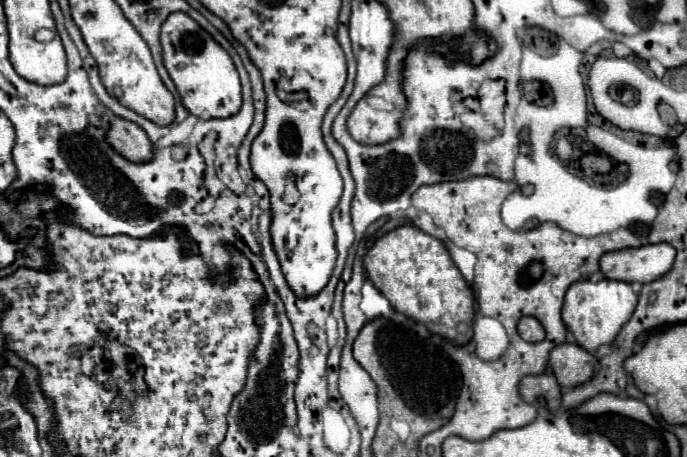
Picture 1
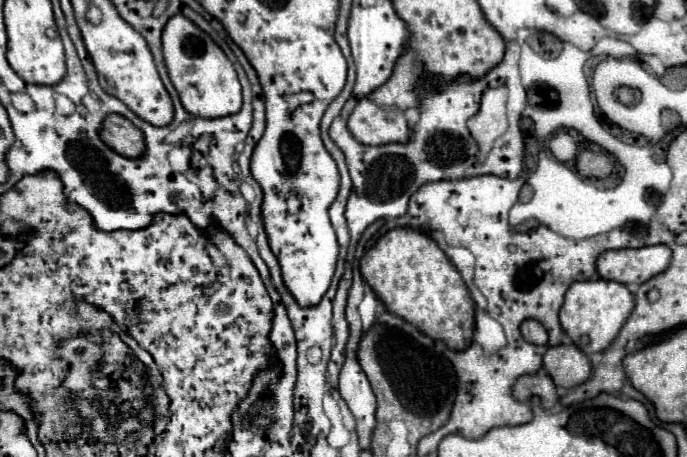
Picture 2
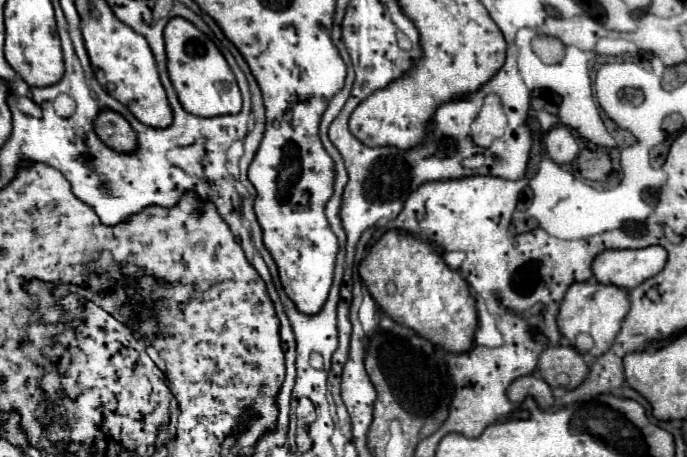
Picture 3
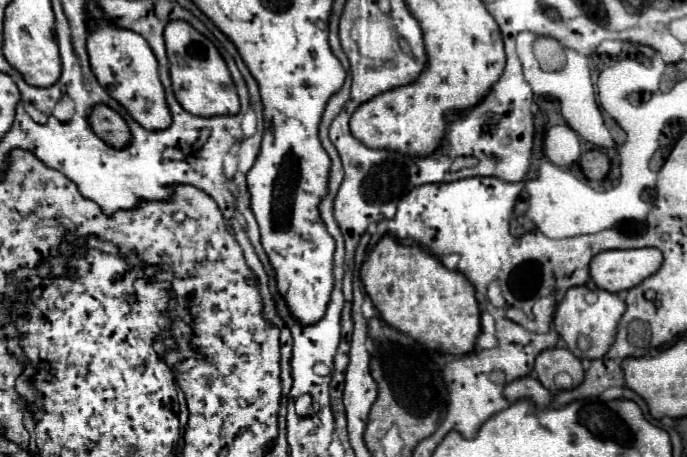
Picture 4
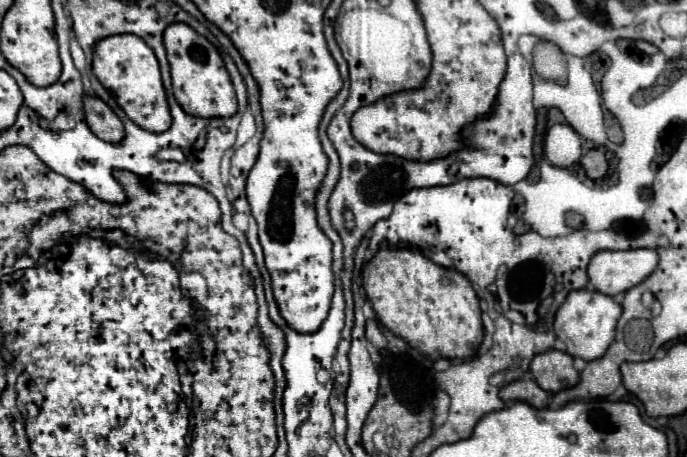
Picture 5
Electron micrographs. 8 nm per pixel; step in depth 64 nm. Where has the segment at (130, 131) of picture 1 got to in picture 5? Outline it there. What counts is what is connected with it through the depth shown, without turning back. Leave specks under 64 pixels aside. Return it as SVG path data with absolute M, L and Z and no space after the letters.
M88 96L84 100L84 116L90 126L90 130L112 144L118 144L124 138L124 124L122 120L100 100L94 96Z

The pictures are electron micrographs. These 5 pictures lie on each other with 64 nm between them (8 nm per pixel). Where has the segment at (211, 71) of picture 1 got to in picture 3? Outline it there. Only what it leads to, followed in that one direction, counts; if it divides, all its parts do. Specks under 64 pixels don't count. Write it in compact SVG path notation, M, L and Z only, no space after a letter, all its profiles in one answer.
M176 16L164 28L164 42L168 56L168 74L186 112L204 118L240 112L242 96L236 78L218 46L204 32L200 32L192 22Z

